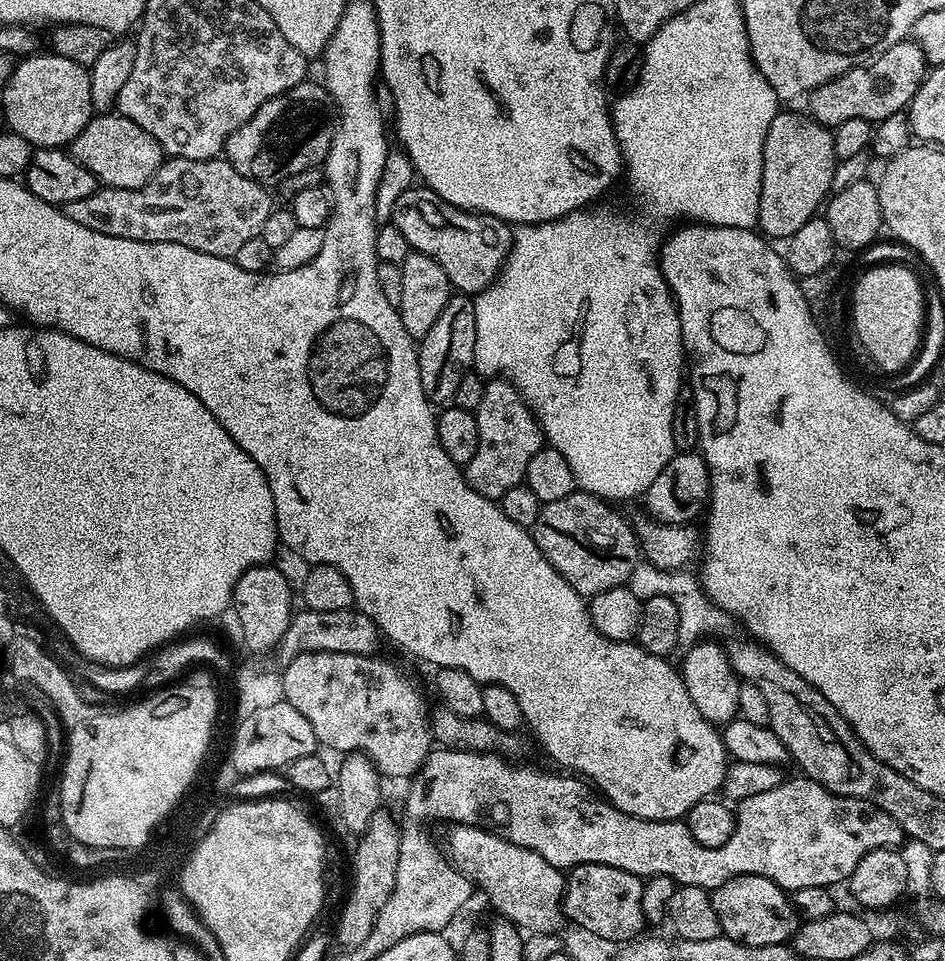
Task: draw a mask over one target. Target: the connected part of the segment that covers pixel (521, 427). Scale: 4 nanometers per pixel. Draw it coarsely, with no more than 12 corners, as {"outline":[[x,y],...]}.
{"outline":[[485,383],[463,473],[499,501],[524,483],[544,431],[519,390]]}

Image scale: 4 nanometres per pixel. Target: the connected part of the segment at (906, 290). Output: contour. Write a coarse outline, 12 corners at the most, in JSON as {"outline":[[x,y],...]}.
{"outline":[[872,266],[852,328],[881,373],[921,345],[926,292],[911,267]]}

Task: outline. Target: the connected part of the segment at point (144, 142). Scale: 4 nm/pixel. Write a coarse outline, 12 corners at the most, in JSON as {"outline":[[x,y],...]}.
{"outline":[[96,114],[70,145],[105,188],[146,186],[166,153],[121,114]]}

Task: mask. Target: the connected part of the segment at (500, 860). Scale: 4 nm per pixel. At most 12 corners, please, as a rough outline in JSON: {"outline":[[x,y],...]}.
{"outline":[[474,824],[446,855],[525,933],[561,931],[565,873]]}

